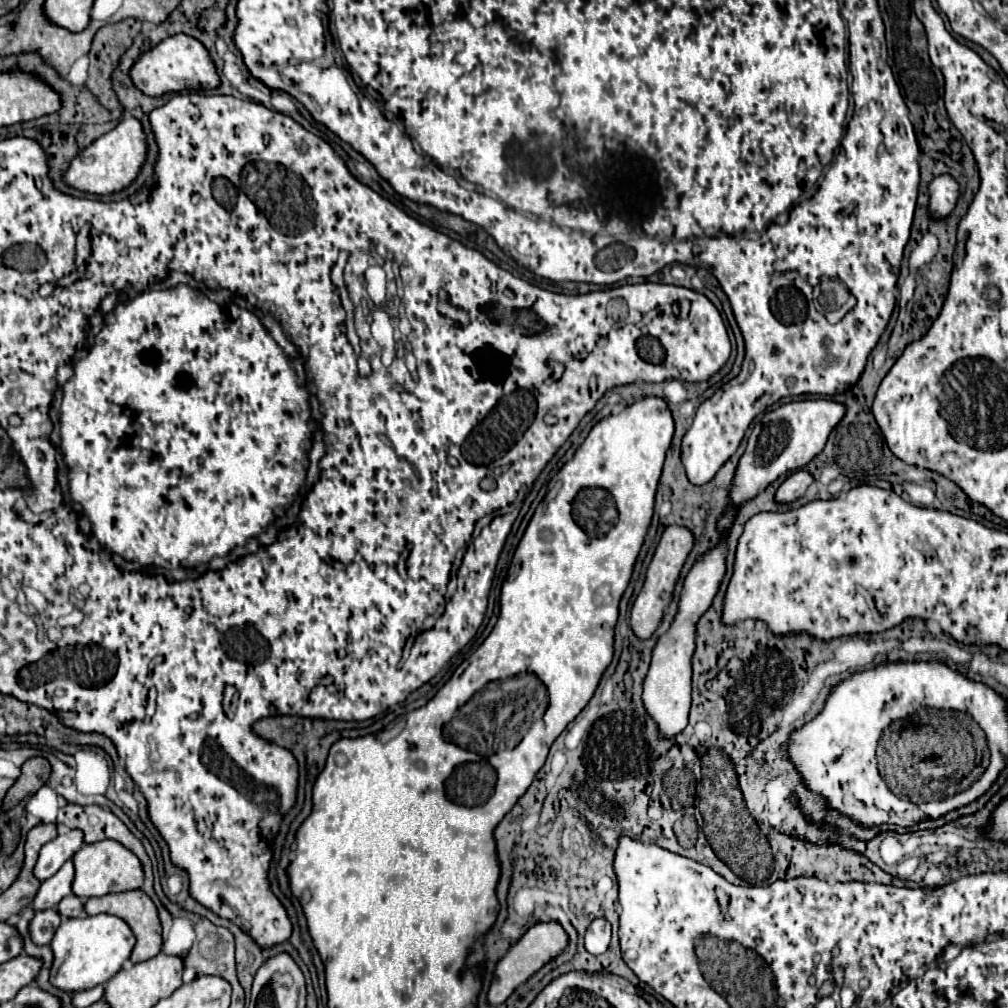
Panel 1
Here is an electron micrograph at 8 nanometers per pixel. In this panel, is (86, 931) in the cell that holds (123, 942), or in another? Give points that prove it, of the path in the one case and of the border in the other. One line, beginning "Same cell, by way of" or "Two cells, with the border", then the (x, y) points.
Same cell, by way of (103, 942)

